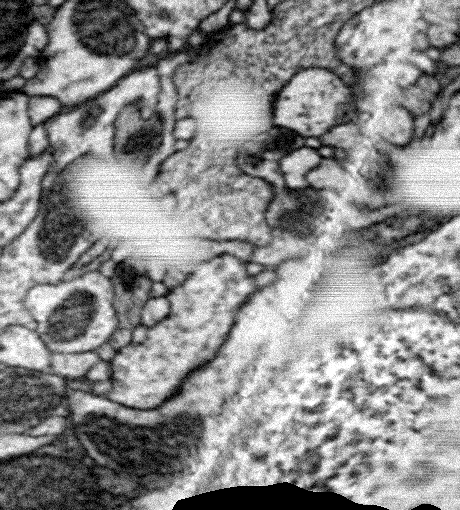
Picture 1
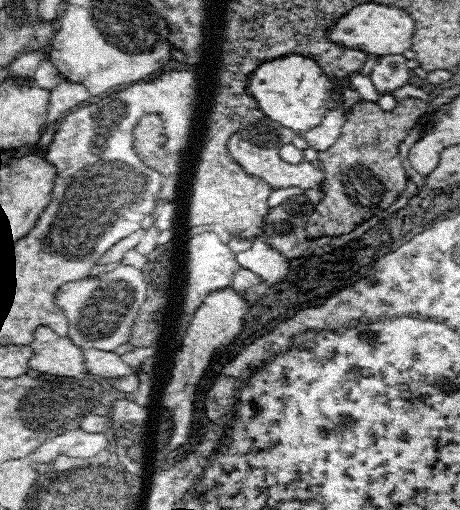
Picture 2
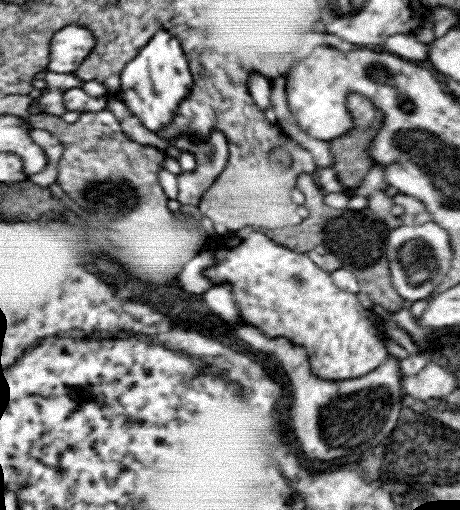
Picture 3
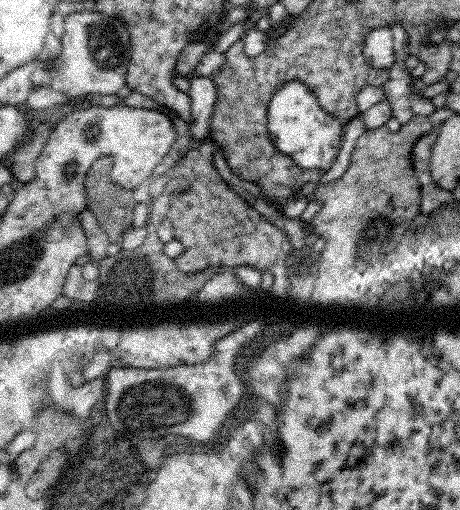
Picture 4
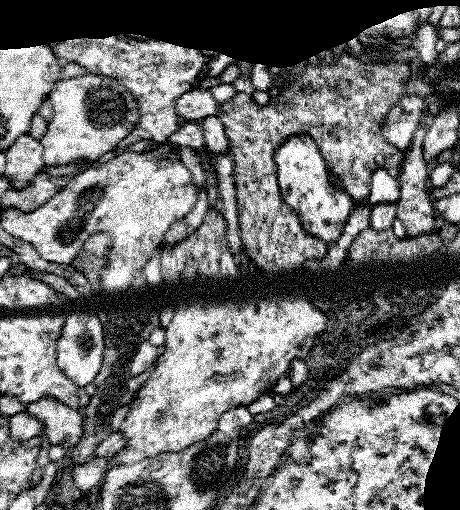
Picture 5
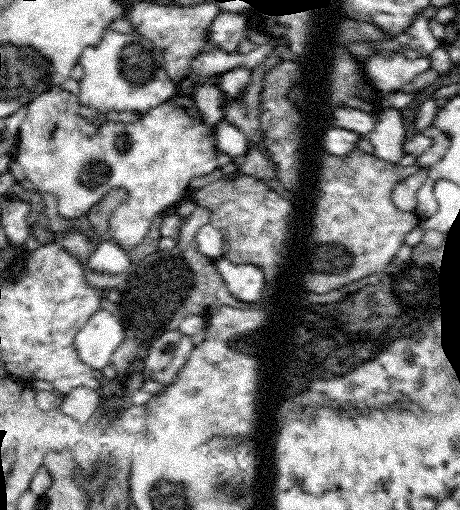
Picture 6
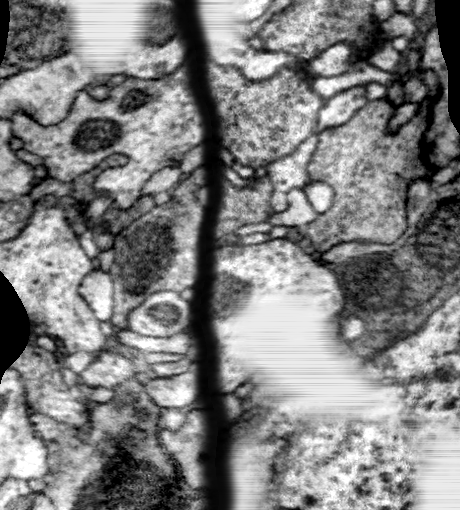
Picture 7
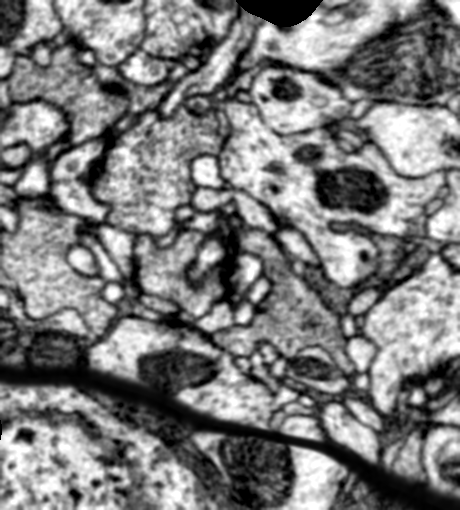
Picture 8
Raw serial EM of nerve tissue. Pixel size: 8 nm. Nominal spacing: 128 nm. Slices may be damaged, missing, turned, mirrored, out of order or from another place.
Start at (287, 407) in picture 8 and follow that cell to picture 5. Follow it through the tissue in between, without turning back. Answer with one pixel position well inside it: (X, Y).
(111, 445)

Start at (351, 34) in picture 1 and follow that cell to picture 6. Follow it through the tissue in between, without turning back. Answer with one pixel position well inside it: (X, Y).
(392, 69)

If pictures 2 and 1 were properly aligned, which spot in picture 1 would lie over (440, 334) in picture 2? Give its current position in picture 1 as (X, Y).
(440, 328)

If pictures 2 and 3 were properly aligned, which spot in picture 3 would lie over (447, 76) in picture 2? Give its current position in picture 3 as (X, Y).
(13, 96)

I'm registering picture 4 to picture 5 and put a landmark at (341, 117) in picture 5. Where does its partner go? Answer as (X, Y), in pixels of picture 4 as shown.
(331, 54)

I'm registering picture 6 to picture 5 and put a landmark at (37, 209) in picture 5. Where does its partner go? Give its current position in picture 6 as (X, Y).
(67, 147)

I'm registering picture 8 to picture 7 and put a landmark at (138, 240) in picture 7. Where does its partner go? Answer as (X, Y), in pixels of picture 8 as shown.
(321, 303)

